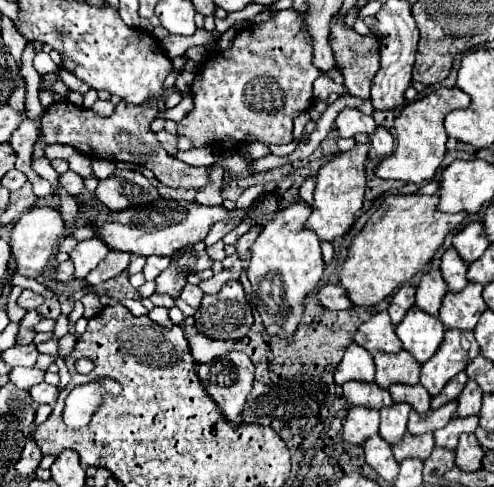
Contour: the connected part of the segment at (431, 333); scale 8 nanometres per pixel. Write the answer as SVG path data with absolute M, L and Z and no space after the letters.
M412 306L404 320L396 326L396 334L404 346L420 364L424 364L432 354L436 354L442 334L444 334L444 324L440 322L438 316L424 314L418 306Z

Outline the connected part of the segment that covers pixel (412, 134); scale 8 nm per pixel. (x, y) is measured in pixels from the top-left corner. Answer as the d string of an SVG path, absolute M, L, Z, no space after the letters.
M436 88L424 98L408 102L400 112L400 116L394 120L398 146L388 158L384 158L376 166L374 170L376 176L384 180L402 180L402 182L414 182L414 184L432 180L446 154L448 134L444 130L444 118L448 112L464 110L468 104L470 104L470 98L460 88Z

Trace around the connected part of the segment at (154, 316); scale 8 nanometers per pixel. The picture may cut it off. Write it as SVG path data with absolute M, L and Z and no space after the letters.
M154 308L148 316L150 316L150 320L152 320L152 322L156 322L158 326L162 326L162 328L166 328L166 330L174 326L174 322L170 320L170 316L168 316L168 310L166 310L166 308Z

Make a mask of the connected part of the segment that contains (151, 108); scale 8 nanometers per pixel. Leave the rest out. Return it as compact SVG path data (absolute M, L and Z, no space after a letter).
M54 102L54 118L42 118L42 140L34 146L34 158L44 156L44 144L70 144L78 150L82 150L88 158L106 158L114 162L132 162L140 164L154 172L154 176L170 188L182 188L182 190L198 190L208 184L208 168L196 168L188 166L176 158L172 158L156 140L156 134L150 130L150 124L154 122L158 114L156 102L146 102L144 106L132 106L130 102L120 102L112 116L104 118L98 114L92 114L86 108L68 104L68 102Z

